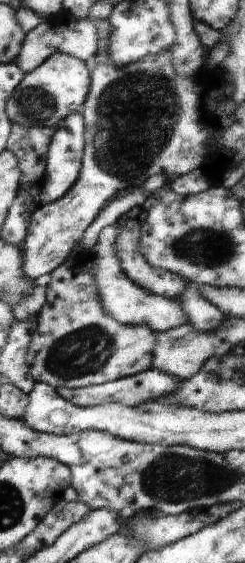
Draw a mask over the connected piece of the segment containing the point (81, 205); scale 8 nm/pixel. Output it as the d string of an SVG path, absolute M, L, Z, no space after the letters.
M95 19L98 31L98 51L94 61L92 83L84 102L82 112L85 121L85 146L79 179L71 187L68 194L56 202L43 204L31 215L31 225L28 235L21 246L23 250L23 271L30 279L36 279L44 273L52 273L58 265L66 262L66 257L73 253L72 249L82 239L86 228L96 219L96 216L110 203L116 193L122 189L131 189L136 181L146 181L156 173L164 173L167 182L190 174L196 167L206 164L208 143L212 139L212 119L202 119L204 113L200 109L200 93L202 87L196 81L198 73L192 76L180 77L172 63L170 50L159 54L150 54L134 63L119 66L112 61L109 54L109 38L111 25L107 19Z

